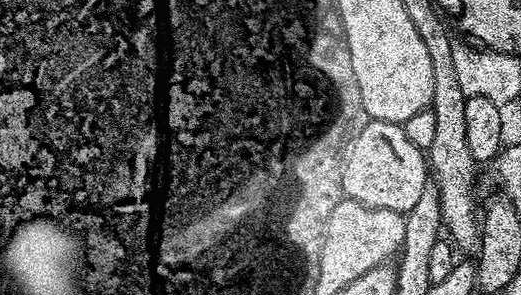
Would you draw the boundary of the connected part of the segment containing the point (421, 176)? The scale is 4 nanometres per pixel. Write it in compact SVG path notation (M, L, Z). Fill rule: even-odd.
M367 121L366 127L350 139L342 156L342 193L347 198L356 200L368 208L388 208L388 212L400 215L410 213L418 203L428 184L428 158L408 136L404 136L404 128L397 122Z

